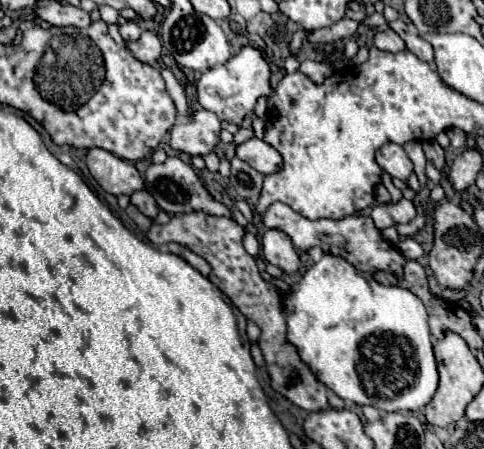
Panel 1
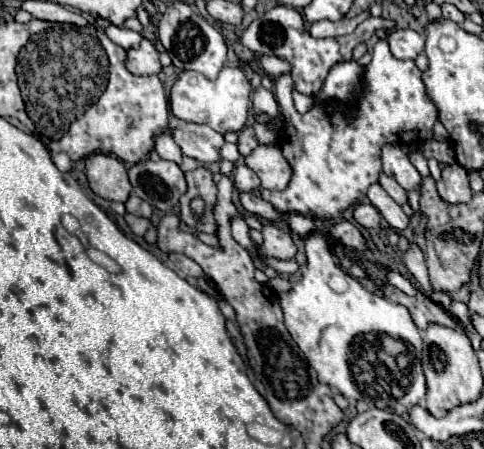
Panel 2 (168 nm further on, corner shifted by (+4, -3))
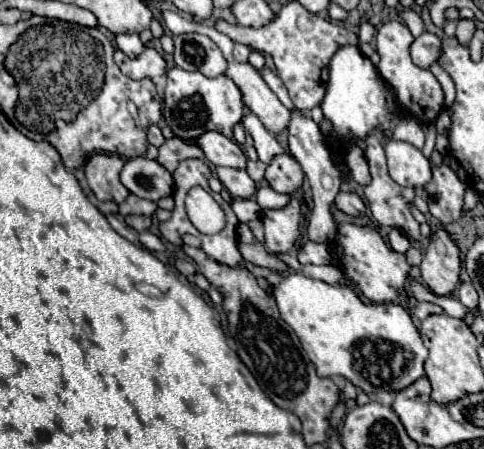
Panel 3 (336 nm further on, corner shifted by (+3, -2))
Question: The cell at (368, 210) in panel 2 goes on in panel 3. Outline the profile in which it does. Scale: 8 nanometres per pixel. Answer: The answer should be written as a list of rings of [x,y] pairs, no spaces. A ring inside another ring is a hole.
[[[340,192],[340,194],[336,196],[336,206],[338,206],[344,214],[354,216],[354,218],[364,216],[366,210],[368,210],[366,204],[364,204],[364,200],[362,200],[360,196],[356,196],[356,194],[350,194],[350,192]]]

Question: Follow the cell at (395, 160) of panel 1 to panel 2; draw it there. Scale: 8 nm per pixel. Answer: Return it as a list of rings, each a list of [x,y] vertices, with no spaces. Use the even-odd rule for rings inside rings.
[[[383,145],[381,149],[381,163],[383,163],[383,173],[393,177],[403,189],[415,191],[421,187],[423,177],[415,169],[415,165],[409,161],[407,153],[399,145]]]

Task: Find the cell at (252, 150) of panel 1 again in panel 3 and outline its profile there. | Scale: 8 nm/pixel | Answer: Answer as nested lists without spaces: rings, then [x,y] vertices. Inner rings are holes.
[[[286,152],[274,156],[266,168],[266,182],[272,190],[282,194],[292,194],[296,188],[300,188],[302,178],[302,166]]]

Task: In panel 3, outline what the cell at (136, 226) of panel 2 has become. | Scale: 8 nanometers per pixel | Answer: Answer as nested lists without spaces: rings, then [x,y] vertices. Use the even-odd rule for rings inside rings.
[[[126,216],[126,224],[132,226],[136,232],[142,232],[150,228],[150,218],[148,216]]]

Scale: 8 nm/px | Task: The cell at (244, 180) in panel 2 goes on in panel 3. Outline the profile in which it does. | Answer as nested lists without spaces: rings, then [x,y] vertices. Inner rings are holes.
[[[248,160],[246,162],[246,172],[248,172],[248,176],[258,184],[258,182],[262,182],[262,178],[264,178],[264,170],[266,170],[266,164],[264,162],[252,162],[252,160]]]

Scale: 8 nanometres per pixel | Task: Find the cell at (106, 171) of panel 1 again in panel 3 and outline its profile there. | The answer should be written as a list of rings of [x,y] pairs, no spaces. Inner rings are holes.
[[[94,154],[86,162],[86,178],[96,194],[98,200],[114,200],[114,202],[124,202],[126,196],[130,194],[128,188],[120,182],[120,170],[124,166],[124,160],[116,154]]]

